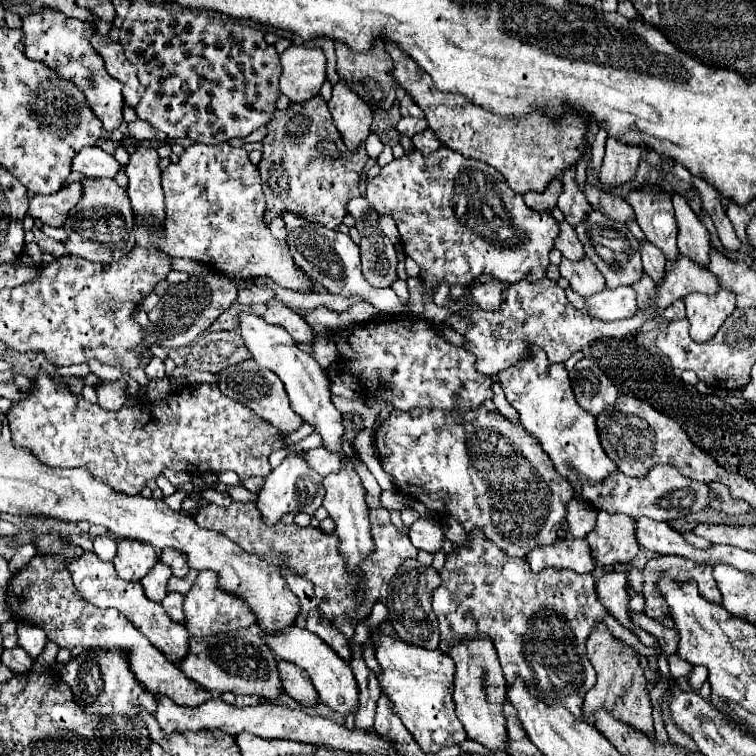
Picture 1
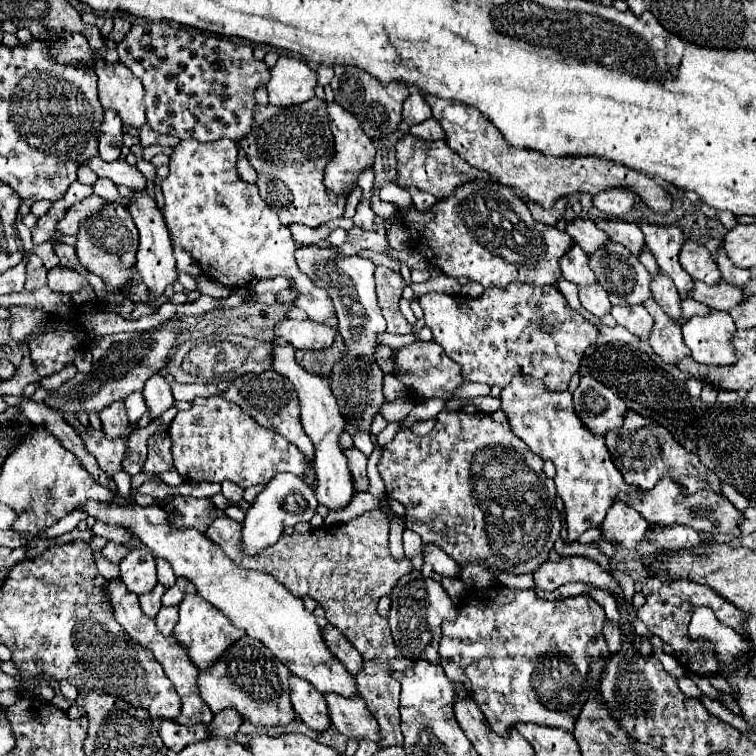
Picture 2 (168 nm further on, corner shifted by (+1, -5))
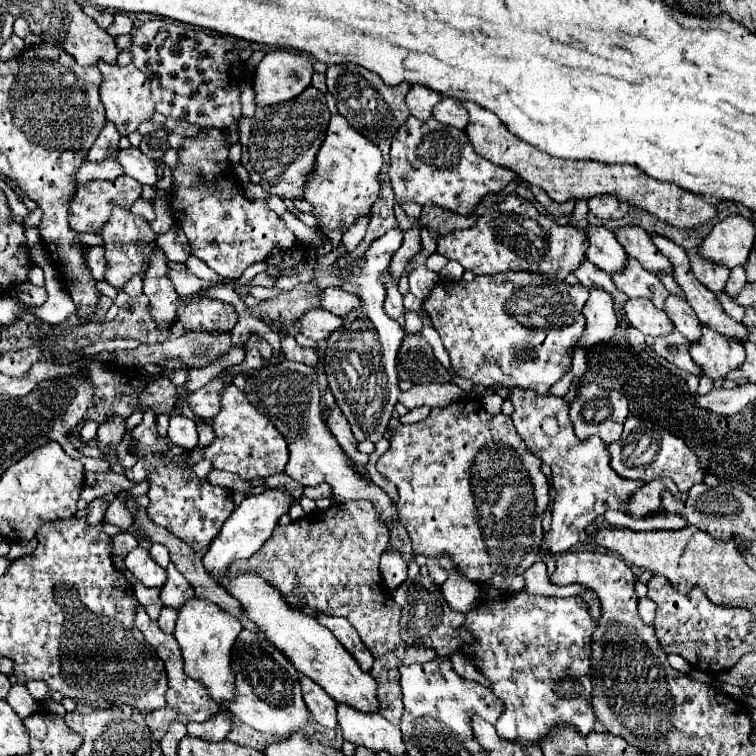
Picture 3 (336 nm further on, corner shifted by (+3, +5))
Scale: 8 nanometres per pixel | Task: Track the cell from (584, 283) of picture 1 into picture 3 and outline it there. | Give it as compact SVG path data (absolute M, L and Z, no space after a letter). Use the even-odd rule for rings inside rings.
M589 288L589 300L585 302L585 330L579 340L575 340L575 348L589 350L597 344L607 344L615 338L617 316L611 304L611 296L599 288Z

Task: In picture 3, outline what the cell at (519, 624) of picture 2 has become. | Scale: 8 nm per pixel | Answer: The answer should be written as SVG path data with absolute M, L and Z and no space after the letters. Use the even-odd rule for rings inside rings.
M525 590L513 594L507 600L481 600L465 616L465 624L475 636L475 644L465 648L475 668L491 682L491 690L505 704L503 716L497 720L497 734L505 740L525 746L539 744L559 724L571 724L581 736L593 730L595 714L591 708L591 634L595 620L587 612L587 604L579 596L569 598L545 598L533 596Z

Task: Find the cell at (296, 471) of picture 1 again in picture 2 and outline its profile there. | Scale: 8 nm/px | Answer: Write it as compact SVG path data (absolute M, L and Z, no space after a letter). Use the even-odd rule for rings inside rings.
M279 472L273 476L273 480L267 482L261 494L253 500L251 508L247 510L245 522L243 522L243 548L247 554L259 554L263 548L273 546L277 538L283 534L287 526L295 526L297 522L309 522L317 512L317 498L315 490L305 484L299 476L293 476L289 472Z

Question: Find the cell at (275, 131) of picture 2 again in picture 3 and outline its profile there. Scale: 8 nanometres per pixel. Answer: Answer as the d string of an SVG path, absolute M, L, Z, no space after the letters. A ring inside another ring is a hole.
M309 86L289 102L275 104L271 108L257 108L253 118L241 118L241 164L249 172L251 182L263 186L269 194L287 196L289 200L301 198L305 176L313 170L315 156L323 144L329 116L325 96L317 88Z

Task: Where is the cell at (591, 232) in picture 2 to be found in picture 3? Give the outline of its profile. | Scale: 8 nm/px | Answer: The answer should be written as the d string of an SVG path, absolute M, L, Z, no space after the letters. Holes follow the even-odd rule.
M587 226L587 236L589 236L587 260L595 264L599 270L607 272L609 276L621 274L627 266L629 254L617 242L613 232L605 228L597 228L597 226Z

